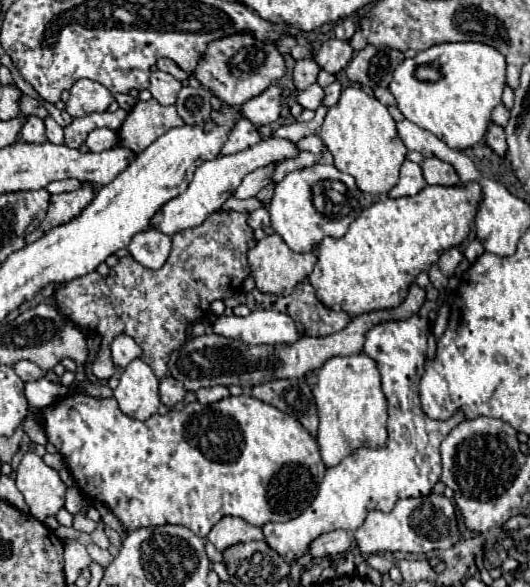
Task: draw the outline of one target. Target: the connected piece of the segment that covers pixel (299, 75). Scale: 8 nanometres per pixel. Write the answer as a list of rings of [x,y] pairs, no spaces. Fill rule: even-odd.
[[[302,58],[302,60],[296,60],[296,66],[294,66],[294,86],[298,90],[304,90],[306,86],[314,84],[316,82],[316,76],[318,76],[318,64],[314,62],[314,58]]]

